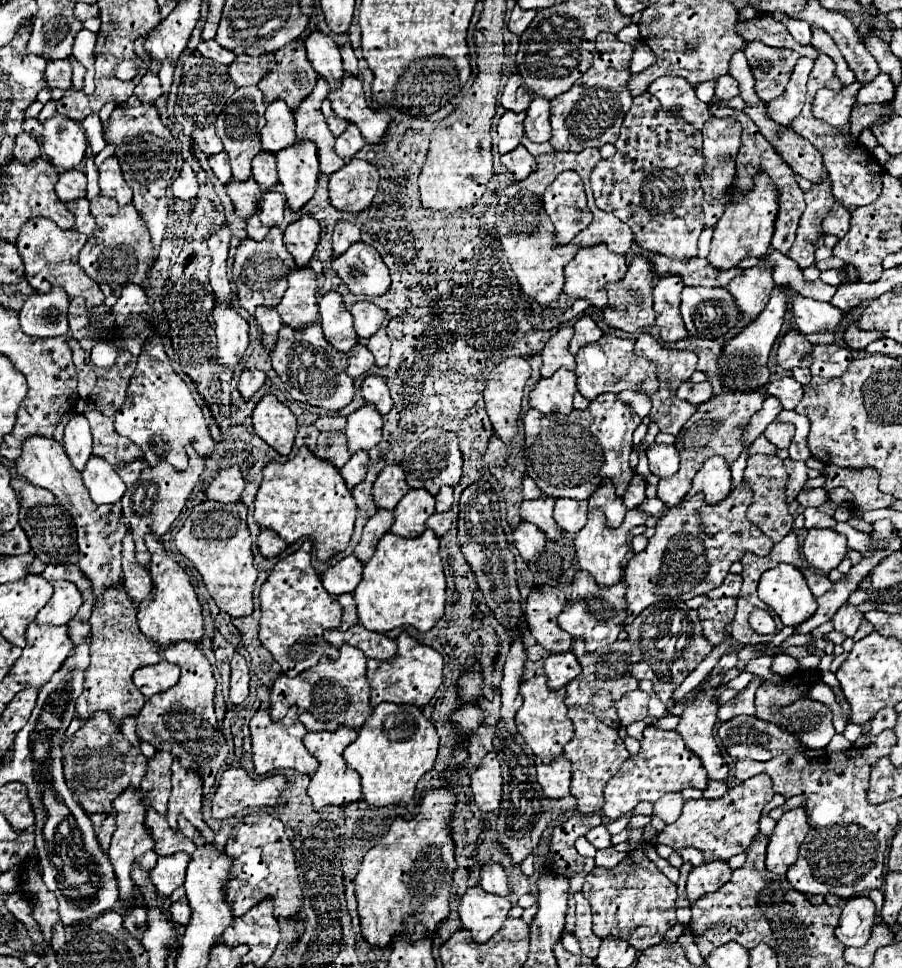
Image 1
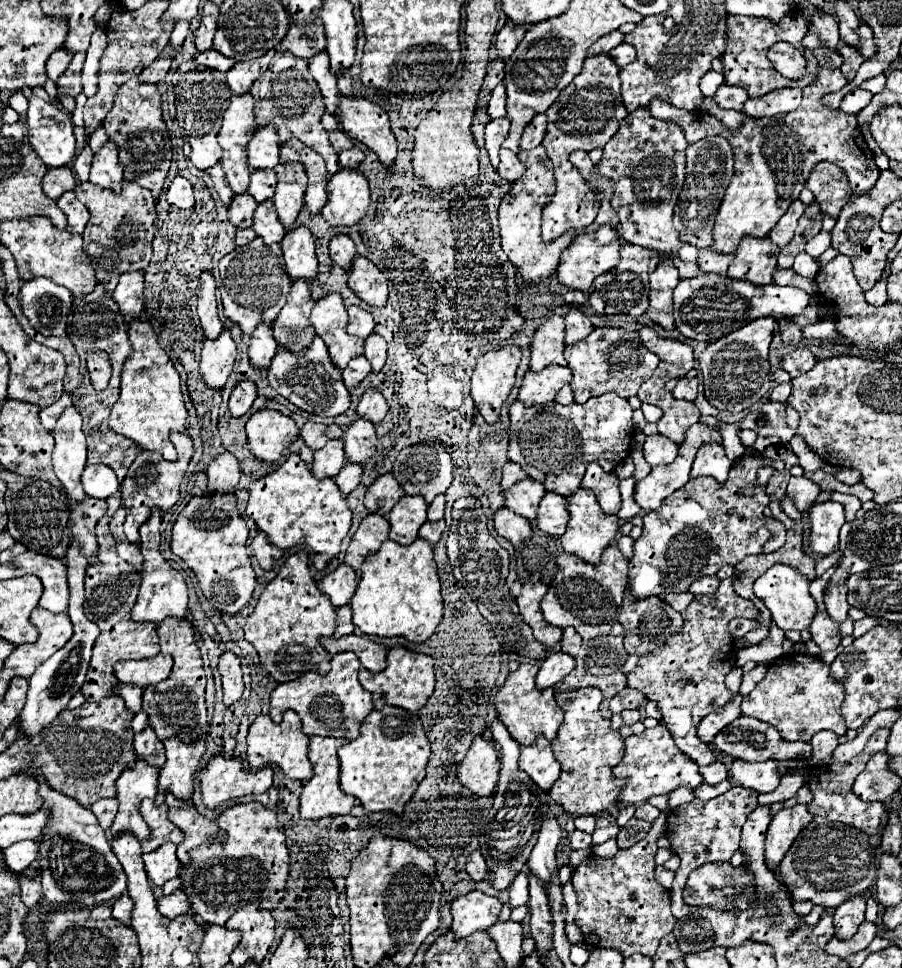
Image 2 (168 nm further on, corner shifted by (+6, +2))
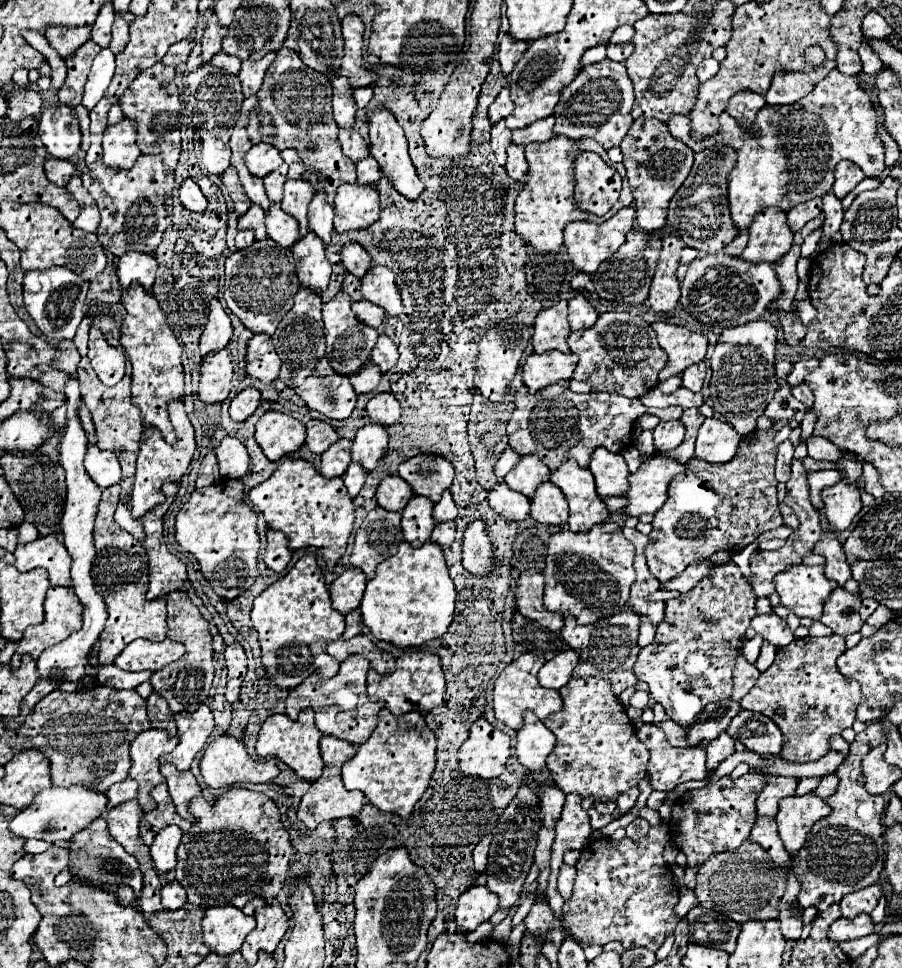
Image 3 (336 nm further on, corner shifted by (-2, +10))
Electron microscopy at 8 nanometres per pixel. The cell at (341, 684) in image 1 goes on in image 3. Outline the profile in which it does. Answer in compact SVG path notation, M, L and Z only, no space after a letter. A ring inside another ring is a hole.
M351 654L341 662L341 670L333 678L323 680L317 674L311 674L299 686L289 690L289 696L285 702L287 716L291 720L297 720L297 714L309 706L313 708L315 724L323 734L337 736L351 744L363 744L371 736L373 728L377 726L379 710L385 706L383 702L371 702L367 696L367 684L365 684L367 666L369 666L367 658Z

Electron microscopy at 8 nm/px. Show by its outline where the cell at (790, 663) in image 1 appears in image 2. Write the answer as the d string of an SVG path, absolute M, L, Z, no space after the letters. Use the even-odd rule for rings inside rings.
M757 664L751 672L745 672L743 678L741 678L739 694L741 694L741 696L749 696L751 690L755 688L755 684L757 684L759 680L763 680L765 674L767 674L767 664Z

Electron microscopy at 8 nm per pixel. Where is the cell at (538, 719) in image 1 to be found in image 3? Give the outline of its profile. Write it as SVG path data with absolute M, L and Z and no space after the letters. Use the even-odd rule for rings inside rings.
M521 654L515 662L511 662L497 678L495 690L493 690L493 708L495 708L495 718L507 724L513 730L519 730L523 726L523 716L525 712L533 712L539 720L545 720L549 714L559 712L563 708L563 698L559 690L547 690L537 682L537 672L545 664L541 656L535 654Z

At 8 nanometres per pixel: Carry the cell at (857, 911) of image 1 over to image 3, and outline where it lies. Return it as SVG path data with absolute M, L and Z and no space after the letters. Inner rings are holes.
M877 884L873 886L867 886L859 892L851 892L847 896L843 896L841 900L841 912L843 912L843 918L847 920L853 920L857 914L865 912L869 914L877 902L879 902L879 896L881 896L881 888Z

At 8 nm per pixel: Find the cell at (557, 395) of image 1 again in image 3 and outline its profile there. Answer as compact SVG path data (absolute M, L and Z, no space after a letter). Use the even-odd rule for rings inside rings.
M557 350L547 354L531 354L523 366L523 382L533 394L545 386L557 384L559 380L571 380L575 364L575 354L563 354Z

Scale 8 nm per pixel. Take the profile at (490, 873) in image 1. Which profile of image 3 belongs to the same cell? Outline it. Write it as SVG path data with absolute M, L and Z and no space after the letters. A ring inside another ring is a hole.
M485 836L473 850L473 862L475 862L475 870L483 872L487 866L487 852L489 852L489 844L491 844L491 836Z

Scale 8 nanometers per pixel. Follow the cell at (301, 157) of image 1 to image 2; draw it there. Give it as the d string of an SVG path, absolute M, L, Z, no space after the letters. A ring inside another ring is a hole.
M279 164L275 166L277 172L277 188L275 188L275 210L279 220L287 230L297 220L299 210L303 208L303 194L307 188L307 174L301 164Z

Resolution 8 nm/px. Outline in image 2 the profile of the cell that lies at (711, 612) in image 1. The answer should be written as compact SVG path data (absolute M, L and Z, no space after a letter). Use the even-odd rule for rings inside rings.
M725 578L721 580L717 592L695 596L693 602L681 612L681 632L669 636L647 656L641 656L637 668L627 676L629 688L639 688L647 700L657 702L663 724L669 728L677 748L699 766L713 764L717 758L711 748L697 738L697 726L711 710L725 706L733 698L733 692L725 686L725 676L735 666L737 656L727 624L737 617L755 620L758 614L755 604L737 596L731 578Z

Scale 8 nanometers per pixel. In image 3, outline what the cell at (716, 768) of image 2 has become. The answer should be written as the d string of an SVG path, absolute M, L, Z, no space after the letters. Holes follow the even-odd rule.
M723 732L719 738L715 738L715 740L705 748L705 752L707 752L707 768L709 768L709 770L715 770L725 758L729 758L729 756L735 752L735 742L733 742L731 736L727 736L727 734Z

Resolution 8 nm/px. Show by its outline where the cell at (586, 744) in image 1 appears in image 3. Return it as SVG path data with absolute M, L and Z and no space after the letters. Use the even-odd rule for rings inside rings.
M571 678L561 690L563 698L563 710L551 714L545 720L545 726L557 736L555 750L551 752L547 760L547 770L551 772L551 778L555 780L557 788L561 788L565 794L579 794L581 798L597 798L597 800L615 800L629 788L637 786L639 780L647 772L649 752L645 744L639 742L633 730L633 722L629 720L627 712L623 710L619 698L611 692L611 684L603 678Z

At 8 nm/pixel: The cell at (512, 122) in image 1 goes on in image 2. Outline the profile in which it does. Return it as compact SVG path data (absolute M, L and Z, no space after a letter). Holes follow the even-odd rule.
M507 118L491 120L485 126L485 148L487 148L487 154L489 154L493 168L499 166L499 150L501 150L501 142L507 138L507 132L509 132Z

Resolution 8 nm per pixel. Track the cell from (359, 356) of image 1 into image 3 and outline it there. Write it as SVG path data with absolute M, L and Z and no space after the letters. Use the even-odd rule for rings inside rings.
M367 360L357 372L353 372L349 376L349 380L355 386L355 392L357 394L373 392L377 388L377 384L379 384L379 378L381 378L381 370L375 368L375 362L373 360Z

